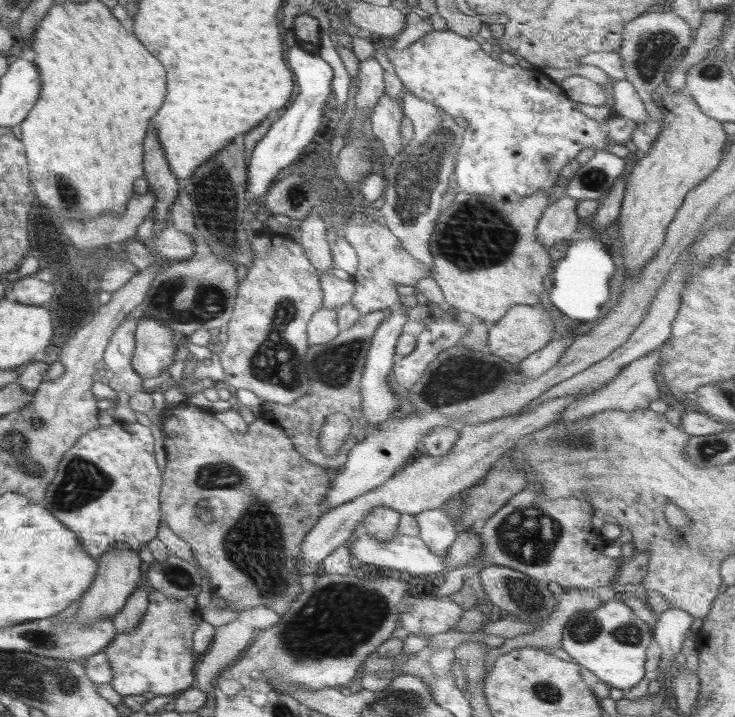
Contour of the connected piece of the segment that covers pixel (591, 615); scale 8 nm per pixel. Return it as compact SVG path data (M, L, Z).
M610 599L594 609L580 609L565 622L561 645L579 665L610 688L628 691L645 676L644 663L654 643L651 624L642 621L623 601Z

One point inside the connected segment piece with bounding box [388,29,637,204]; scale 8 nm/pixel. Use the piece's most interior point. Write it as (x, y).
(522, 128)

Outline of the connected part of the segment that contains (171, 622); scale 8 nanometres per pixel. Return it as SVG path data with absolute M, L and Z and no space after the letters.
M151 589L148 598L148 608L135 631L116 635L103 650L114 671L110 685L122 697L145 692L158 697L186 691L194 684L193 634L203 621L196 598L169 597Z

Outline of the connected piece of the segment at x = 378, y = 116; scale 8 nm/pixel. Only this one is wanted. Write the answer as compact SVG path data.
M384 93L374 105L371 112L372 132L383 144L388 158L395 157L406 140L400 134L403 115L401 105Z

